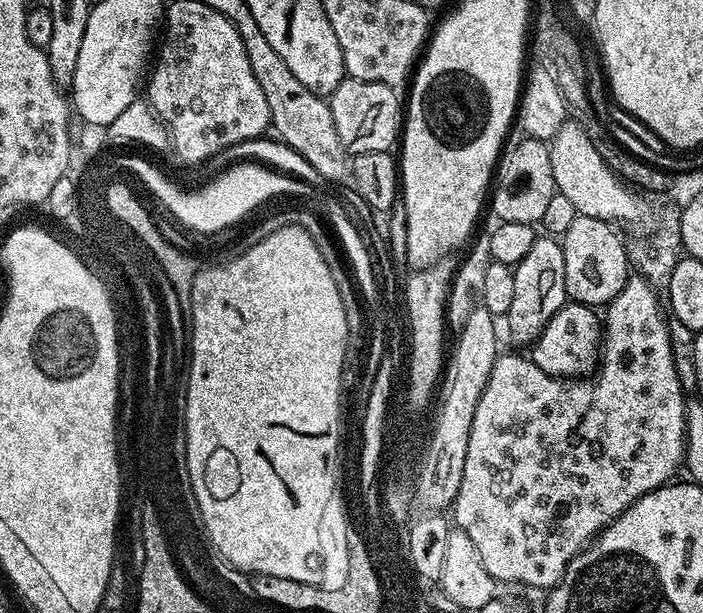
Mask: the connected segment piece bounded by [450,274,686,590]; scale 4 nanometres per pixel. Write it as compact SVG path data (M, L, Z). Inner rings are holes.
M629 275L624 289L603 309L603 344L600 349L598 371L591 378L551 376L527 355L497 355L494 370L490 370L490 378L486 382L486 390L482 390L482 398L478 398L478 406L474 410L474 422L470 426L470 442L466 446L466 462L461 472L461 486L458 487L458 494L452 503L450 516L455 527L461 528L470 537L470 542L474 542L474 547L478 549L478 554L482 558L482 566L486 566L486 570L490 570L490 574L498 582L504 583L505 580L508 584L525 584L528 588L552 589L563 578L568 563L583 552L607 524L611 524L629 506L638 502L638 498L669 483L679 468L681 471L685 463L686 393L679 384L675 370L670 320L662 307L661 297L659 300L656 296L659 296L657 289L653 288L643 276Z

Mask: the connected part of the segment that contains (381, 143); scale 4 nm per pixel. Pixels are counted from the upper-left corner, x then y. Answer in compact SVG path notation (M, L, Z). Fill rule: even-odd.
M345 78L331 96L327 97L330 114L334 114L334 130L338 130L338 138L342 142L344 151L357 156L358 154L371 154L374 150L392 152L397 147L398 137L402 132L402 100L398 97L397 89L379 84L378 82L362 82Z

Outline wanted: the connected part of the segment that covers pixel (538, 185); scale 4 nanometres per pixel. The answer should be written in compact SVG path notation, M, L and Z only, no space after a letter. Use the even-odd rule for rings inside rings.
M520 138L513 148L508 146L503 149L490 188L490 208L492 204L497 221L539 225L550 198L557 195L554 170L550 170L550 147L545 141Z

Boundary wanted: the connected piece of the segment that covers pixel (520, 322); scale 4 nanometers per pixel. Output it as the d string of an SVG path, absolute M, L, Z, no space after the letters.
M547 234L541 235L530 246L526 258L515 264L514 274L514 299L506 317L508 332L516 344L531 346L542 334L546 322L562 310L562 306L568 300L566 290L566 258L564 257L564 245L559 239Z

